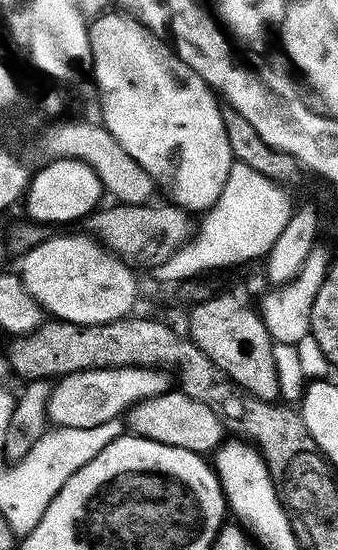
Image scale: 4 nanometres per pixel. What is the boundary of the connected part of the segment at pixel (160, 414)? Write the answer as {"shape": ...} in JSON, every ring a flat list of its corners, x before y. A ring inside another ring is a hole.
{"shape":[[167,391,155,397,146,397,136,401,124,413,124,425,133,436,152,439,172,447,184,447,193,453,209,454,218,448,224,440,222,428,224,422,204,403,196,403,187,393]]}

